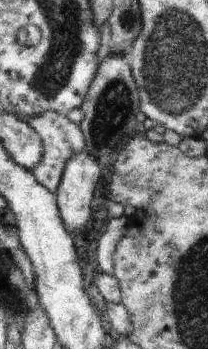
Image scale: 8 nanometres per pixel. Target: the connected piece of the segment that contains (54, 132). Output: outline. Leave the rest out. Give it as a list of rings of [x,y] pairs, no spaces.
[[[47,111],[47,113],[37,116],[35,119],[29,118],[27,123],[37,130],[45,147],[43,161],[32,172],[49,191],[56,194],[62,181],[63,171],[67,167],[67,161],[73,159],[73,155],[86,151],[87,145],[83,130],[80,124],[76,125],[73,121],[69,121],[65,115],[56,111]]]

